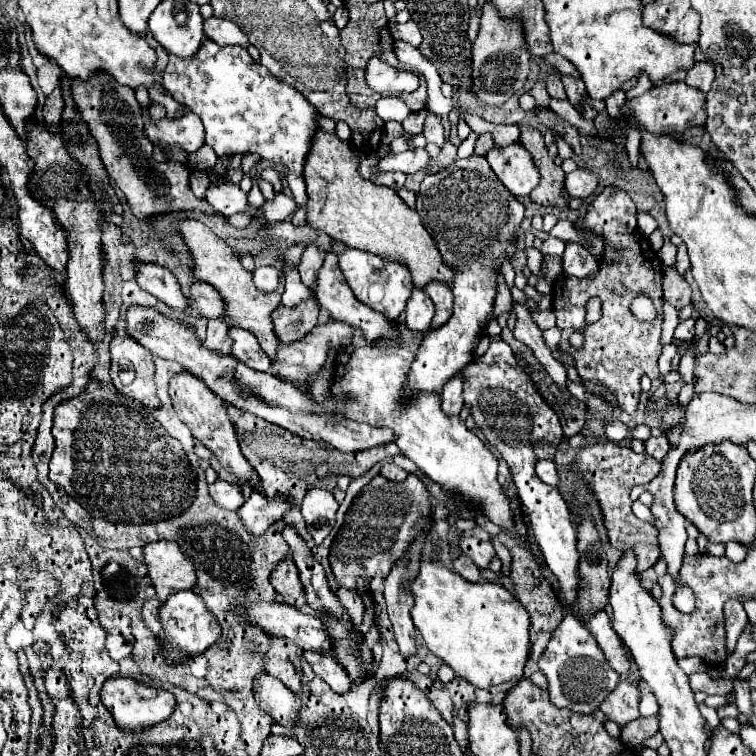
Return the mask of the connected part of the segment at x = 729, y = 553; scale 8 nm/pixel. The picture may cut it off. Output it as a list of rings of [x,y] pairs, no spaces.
[[[726,543],[726,553],[724,553],[724,555],[726,555],[732,563],[744,561],[746,553],[748,553],[748,549],[746,549],[744,545],[740,545],[740,543]]]

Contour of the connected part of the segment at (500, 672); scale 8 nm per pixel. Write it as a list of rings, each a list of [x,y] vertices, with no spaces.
[[[420,557],[420,573],[408,585],[408,591],[414,597],[410,615],[416,629],[422,633],[428,651],[450,665],[458,677],[464,677],[476,687],[500,685],[504,681],[524,677],[524,665],[530,655],[530,615],[508,589],[498,583],[470,583],[458,573],[444,567],[440,559],[432,561]]]

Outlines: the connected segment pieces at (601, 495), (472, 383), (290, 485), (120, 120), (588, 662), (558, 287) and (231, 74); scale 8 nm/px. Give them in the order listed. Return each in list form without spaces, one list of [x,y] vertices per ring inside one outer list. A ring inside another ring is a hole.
[[[596,441],[578,449],[578,457],[572,461],[572,469],[578,471],[578,475],[588,483],[594,497],[598,499],[610,545],[622,553],[634,551],[638,559],[636,573],[642,573],[648,567],[652,567],[660,559],[660,547],[656,545],[656,529],[652,529],[650,523],[644,523],[638,517],[634,517],[630,509],[632,501],[628,495],[634,485],[644,485],[652,481],[660,471],[660,463],[648,457],[646,453],[634,453],[630,447],[618,447],[612,441]]]
[[[494,341],[490,349],[472,363],[466,365],[464,371],[464,403],[470,407],[470,413],[486,435],[486,439],[500,451],[502,459],[508,463],[518,499],[528,515],[528,523],[538,543],[544,565],[552,571],[556,579],[556,589],[564,605],[574,605],[578,597],[580,577],[578,577],[578,549],[576,549],[576,527],[570,521],[570,509],[562,499],[556,487],[542,483],[536,473],[536,455],[532,451],[532,441],[548,441],[560,443],[562,439],[562,425],[554,409],[548,409],[542,401],[540,393],[536,391],[534,383],[526,375],[526,371],[516,363],[514,353],[508,343]]]
[[[244,413],[236,423],[236,435],[240,441],[240,449],[244,453],[244,457],[248,459],[248,463],[254,467],[254,471],[260,475],[262,481],[262,489],[268,493],[268,497],[276,497],[276,495],[286,495],[296,499],[294,507],[288,511],[288,515],[282,519],[284,525],[294,527],[296,533],[306,541],[308,547],[314,545],[312,535],[306,531],[306,523],[304,517],[300,515],[300,505],[302,499],[306,495],[306,491],[310,489],[310,485],[318,479],[318,477],[326,477],[330,473],[346,473],[350,477],[360,477],[362,473],[366,473],[374,463],[390,459],[394,455],[402,455],[400,449],[396,447],[396,443],[386,443],[380,447],[372,447],[366,451],[358,451],[358,453],[350,453],[350,455],[342,455],[342,463],[332,461],[328,445],[320,443],[320,441],[308,441],[302,437],[296,437],[292,433],[288,433],[286,429],[278,429],[278,425],[272,425],[268,421],[260,421],[260,417],[252,417],[248,413]],[[322,447],[322,449],[318,449]]]
[[[96,77],[96,81],[72,81],[72,99],[80,119],[88,125],[94,137],[100,159],[108,175],[126,195],[128,207],[140,221],[160,217],[166,213],[196,209],[204,215],[218,215],[206,199],[198,199],[188,183],[190,171],[182,163],[158,163],[152,159],[152,141],[144,133],[142,107],[132,89],[124,89],[112,77]]]
[[[568,613],[554,631],[544,655],[538,661],[538,667],[548,679],[550,701],[556,707],[584,715],[596,711],[620,681],[620,675],[610,667],[592,633],[584,625],[580,625],[580,621],[576,621],[572,613]]]
[[[604,187],[602,193],[594,197],[588,205],[588,211],[582,219],[574,221],[574,227],[580,231],[590,231],[604,241],[604,253],[598,259],[598,273],[592,277],[570,277],[562,273],[552,285],[552,309],[556,313],[556,327],[562,329],[560,349],[574,357],[576,371],[582,383],[602,385],[616,397],[616,405],[634,415],[640,397],[640,377],[648,375],[656,379],[658,371],[658,355],[662,351],[660,345],[660,327],[662,327],[662,263],[656,251],[650,247],[648,239],[638,233],[636,227],[636,205],[630,195],[618,187]],[[596,293],[602,299],[602,319],[598,323],[584,327],[584,349],[576,351],[570,347],[568,337],[582,329],[586,303]],[[638,293],[658,293],[658,301],[654,301],[658,309],[658,317],[654,321],[636,321],[628,309],[630,301]]]
[[[204,39],[198,53],[190,59],[174,57],[170,55],[170,61],[164,69],[164,79],[162,85],[166,91],[186,105],[192,113],[200,117],[206,129],[206,145],[210,145],[218,157],[222,155],[236,155],[236,153],[254,153],[260,159],[268,159],[276,165],[284,165],[288,171],[288,187],[292,191],[294,201],[298,207],[306,203],[306,185],[304,185],[304,157],[308,153],[308,145],[312,139],[312,133],[318,129],[318,113],[296,89],[280,79],[276,79],[264,65],[252,61],[246,49],[242,47],[222,47],[214,43],[212,39]]]

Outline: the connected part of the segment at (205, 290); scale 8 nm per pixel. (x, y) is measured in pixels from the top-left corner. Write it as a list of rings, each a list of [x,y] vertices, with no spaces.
[[[196,283],[192,289],[192,301],[198,307],[200,315],[206,319],[218,319],[224,315],[224,299],[222,295],[208,283]]]

